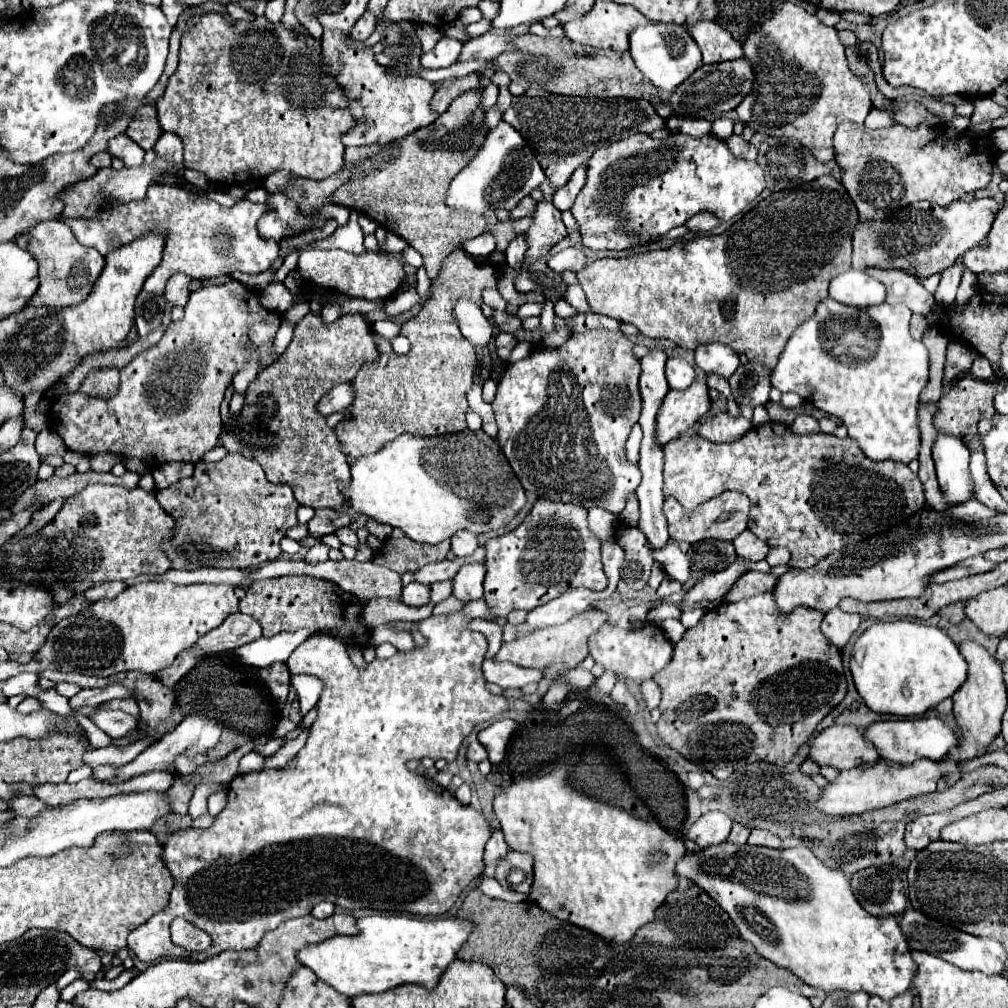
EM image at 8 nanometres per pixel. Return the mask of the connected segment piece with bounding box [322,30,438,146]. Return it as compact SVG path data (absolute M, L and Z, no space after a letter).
M324 30L322 58L334 74L338 86L346 90L350 102L350 114L354 114L354 130L342 134L344 146L372 146L388 144L412 134L418 128L430 126L438 114L430 108L430 98L434 96L434 84L414 76L414 78L394 78L386 74L386 68L374 60L372 50L348 50L348 36L340 32Z

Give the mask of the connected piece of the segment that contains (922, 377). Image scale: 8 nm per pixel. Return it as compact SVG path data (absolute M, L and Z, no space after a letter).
M826 298L818 304L814 318L810 318L808 322L804 322L802 326L796 328L796 332L792 334L790 342L786 344L784 352L780 354L780 360L770 376L770 382L774 388L778 388L780 392L794 392L804 400L810 400L814 404L814 408L826 412L826 414L834 414L836 418L842 420L842 426L848 430L848 438L852 438L854 442L858 442L858 446L862 448L862 452L866 454L866 458L874 460L874 462L882 462L882 460L898 460L902 464L908 464L912 460L918 458L918 450L920 450L920 432L918 432L918 422L916 422L916 402L920 400L920 392L924 390L924 386L928 384L928 350L920 340L914 340L910 336L908 324L910 324L910 316L912 312L904 306L904 304L882 304L882 306L872 306L872 308L852 308L852 306L844 306L832 298Z

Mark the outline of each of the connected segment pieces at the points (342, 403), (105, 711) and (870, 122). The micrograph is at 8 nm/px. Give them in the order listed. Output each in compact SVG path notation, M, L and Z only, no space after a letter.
M338 384L318 402L318 412L322 416L330 416L334 412L342 412L352 404L352 400L354 400L352 386L350 384Z
M96 708L88 716L100 730L104 730L112 738L120 738L136 728L136 718L122 710L110 710L110 708Z
M873 109L865 119L865 126L868 129L884 128L896 124L890 110L880 111Z

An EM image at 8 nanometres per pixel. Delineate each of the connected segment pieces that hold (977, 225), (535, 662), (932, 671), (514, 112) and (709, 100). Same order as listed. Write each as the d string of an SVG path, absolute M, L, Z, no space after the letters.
M980 198L972 202L956 200L946 206L938 206L932 202L914 202L910 204L910 212L902 210L898 218L894 220L882 220L882 222L870 222L870 224L858 224L854 230L854 256L852 256L852 268L866 270L868 266L876 266L882 270L904 270L908 274L916 274L918 278L928 278L936 272L942 272L944 268L952 266L958 256L968 252L974 246L980 246L980 242L988 236L990 226L998 214L1002 204L998 204L994 198Z
M596 608L580 612L560 626L548 626L542 630L534 630L522 638L516 638L512 642L502 644L502 648L498 650L494 660L512 662L516 666L536 668L536 670L546 670L552 664L560 664L564 668L576 668L588 656L590 634L594 634L594 630L598 630L598 626L602 626L606 620L608 620L608 614L602 610L596 610Z
M896 620L876 622L856 640L850 670L856 690L870 710L878 714L922 716L964 684L968 664L958 646L940 628Z
M528 88L522 96L512 98L512 106L506 110L506 122L526 138L554 186L566 184L570 174L590 160L594 148L628 138L630 132L650 134L666 128L666 120L660 118L654 106L646 100L558 96L536 88Z
M744 56L730 62L718 62L714 66L704 64L672 92L670 106L676 112L676 116L684 118L706 118L708 114L720 116L722 112L734 110L752 90L752 84L754 84L754 72L750 60Z

